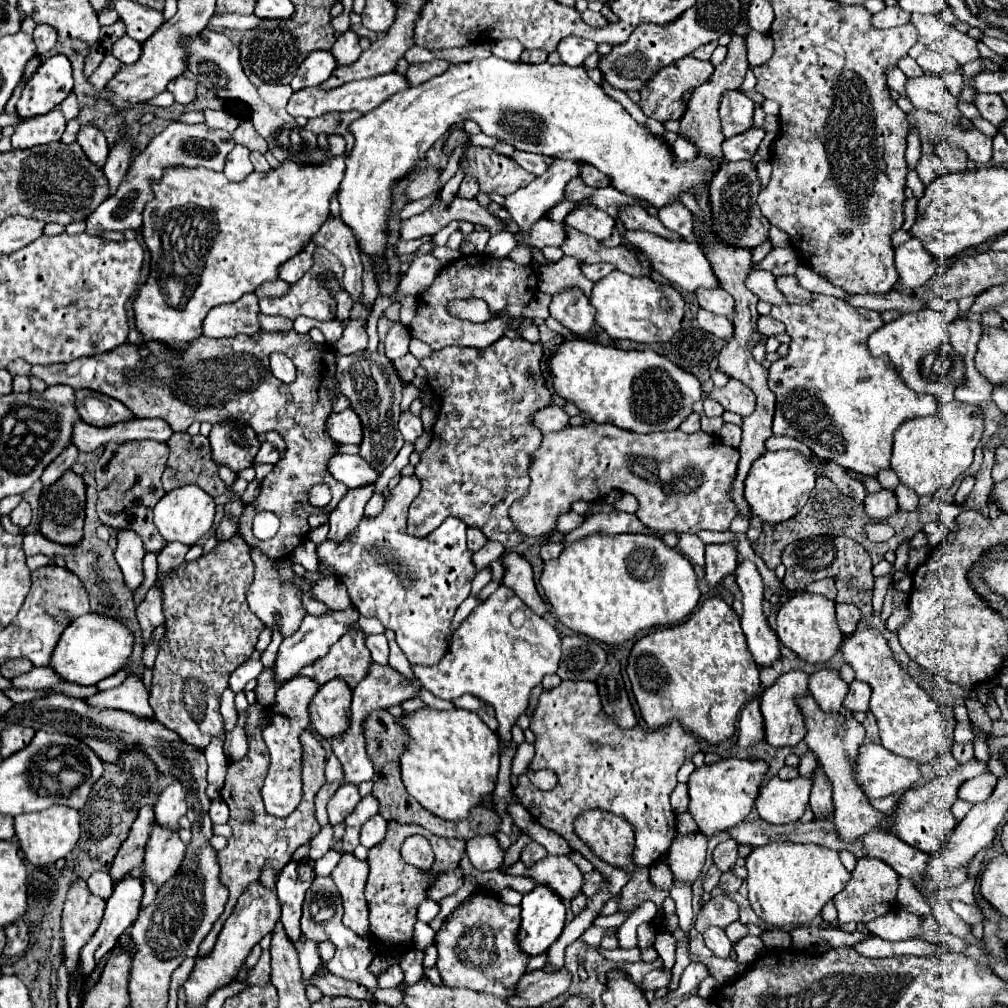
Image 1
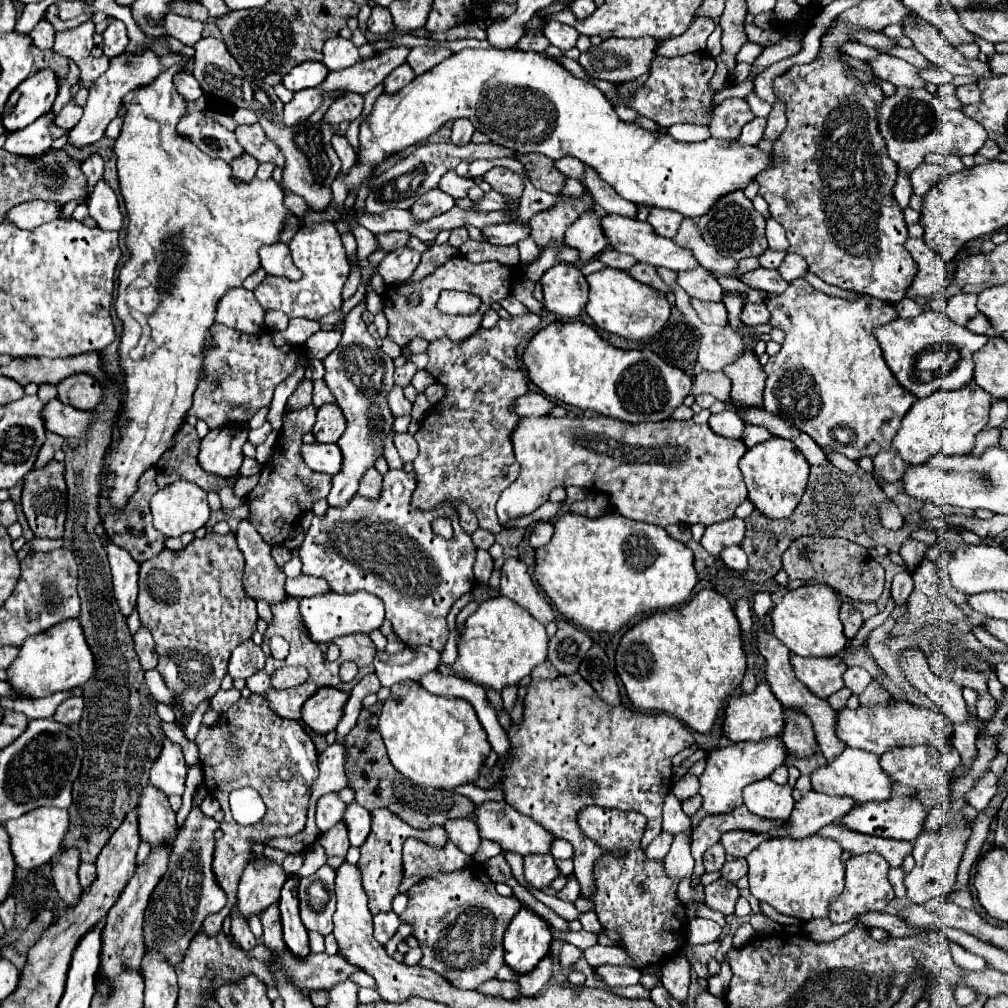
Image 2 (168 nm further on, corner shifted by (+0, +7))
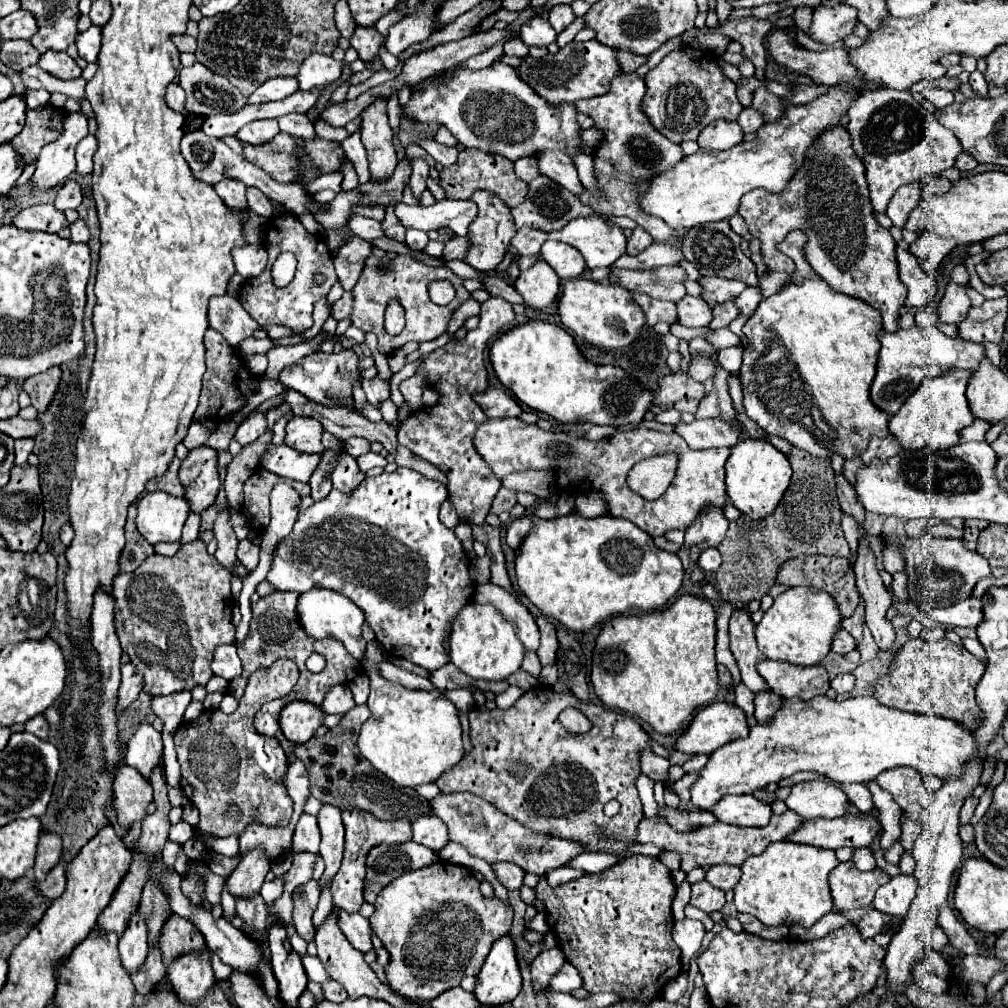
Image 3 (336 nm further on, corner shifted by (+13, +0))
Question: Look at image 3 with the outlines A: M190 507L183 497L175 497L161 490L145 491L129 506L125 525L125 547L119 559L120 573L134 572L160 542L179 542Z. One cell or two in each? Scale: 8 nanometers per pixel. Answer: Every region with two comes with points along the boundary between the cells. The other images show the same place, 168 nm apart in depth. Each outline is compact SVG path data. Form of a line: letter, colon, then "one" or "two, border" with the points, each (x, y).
A: two, border (137, 501), (134, 521), (136, 529), (152, 545)

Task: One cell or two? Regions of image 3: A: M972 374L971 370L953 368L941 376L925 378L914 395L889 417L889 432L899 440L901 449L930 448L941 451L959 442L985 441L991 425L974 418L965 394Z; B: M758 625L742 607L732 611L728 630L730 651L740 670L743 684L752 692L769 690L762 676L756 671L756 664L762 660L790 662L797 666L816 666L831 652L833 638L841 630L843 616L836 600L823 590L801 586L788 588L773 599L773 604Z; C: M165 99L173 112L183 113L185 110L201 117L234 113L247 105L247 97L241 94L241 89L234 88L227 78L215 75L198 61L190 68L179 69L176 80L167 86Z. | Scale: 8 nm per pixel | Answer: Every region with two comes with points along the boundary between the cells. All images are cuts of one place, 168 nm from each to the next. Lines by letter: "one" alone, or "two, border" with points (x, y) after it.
A: two, border (974, 418), (957, 433), (959, 441)
B: two, border (756, 625), (754, 628), (756, 645), (767, 658)
C: two, border (176, 79), (184, 93), (185, 109)

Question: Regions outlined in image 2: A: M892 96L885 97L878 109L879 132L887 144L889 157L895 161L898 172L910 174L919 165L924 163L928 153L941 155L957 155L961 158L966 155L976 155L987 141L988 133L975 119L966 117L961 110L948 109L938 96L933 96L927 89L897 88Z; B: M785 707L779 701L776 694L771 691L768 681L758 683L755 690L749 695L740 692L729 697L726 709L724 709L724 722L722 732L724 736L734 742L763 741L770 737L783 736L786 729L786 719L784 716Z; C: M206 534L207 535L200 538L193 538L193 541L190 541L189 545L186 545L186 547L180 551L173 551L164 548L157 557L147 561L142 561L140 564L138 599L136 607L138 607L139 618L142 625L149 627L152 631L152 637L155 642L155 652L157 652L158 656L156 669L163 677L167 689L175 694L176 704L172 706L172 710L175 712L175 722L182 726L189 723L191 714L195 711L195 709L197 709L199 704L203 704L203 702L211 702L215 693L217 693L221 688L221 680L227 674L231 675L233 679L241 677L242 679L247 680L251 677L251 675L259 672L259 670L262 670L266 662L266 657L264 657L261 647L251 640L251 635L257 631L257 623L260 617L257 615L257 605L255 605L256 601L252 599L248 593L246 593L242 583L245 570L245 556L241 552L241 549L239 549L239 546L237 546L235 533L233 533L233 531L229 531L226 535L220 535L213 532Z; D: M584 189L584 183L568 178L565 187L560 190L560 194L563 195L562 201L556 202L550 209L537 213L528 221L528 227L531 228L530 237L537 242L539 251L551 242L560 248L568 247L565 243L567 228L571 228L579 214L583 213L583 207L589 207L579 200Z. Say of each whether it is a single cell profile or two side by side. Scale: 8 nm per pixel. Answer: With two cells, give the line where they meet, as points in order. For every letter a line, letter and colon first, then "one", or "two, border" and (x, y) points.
A: one
B: one
C: two, border (250, 640), (241, 642), (230, 653), (227, 664), (228, 673)
D: one

